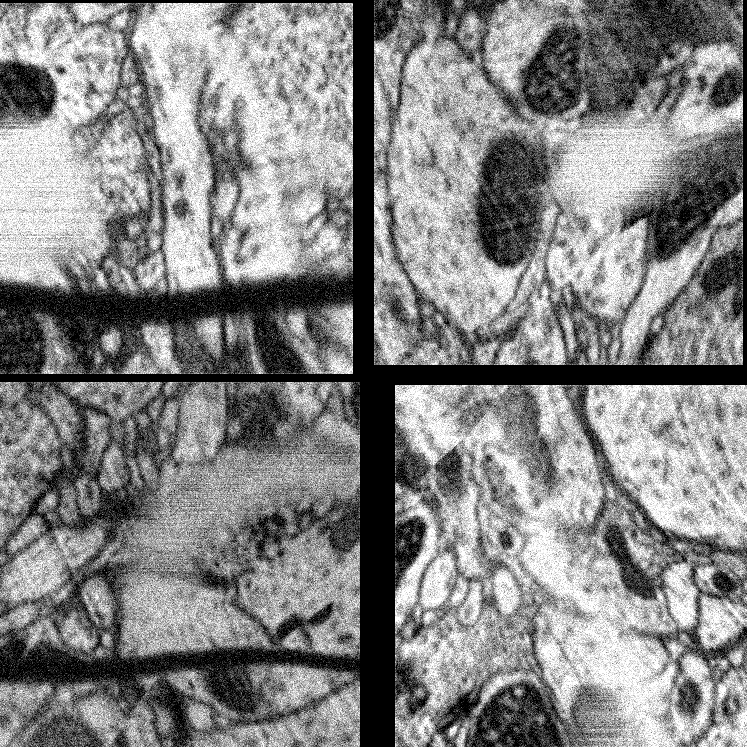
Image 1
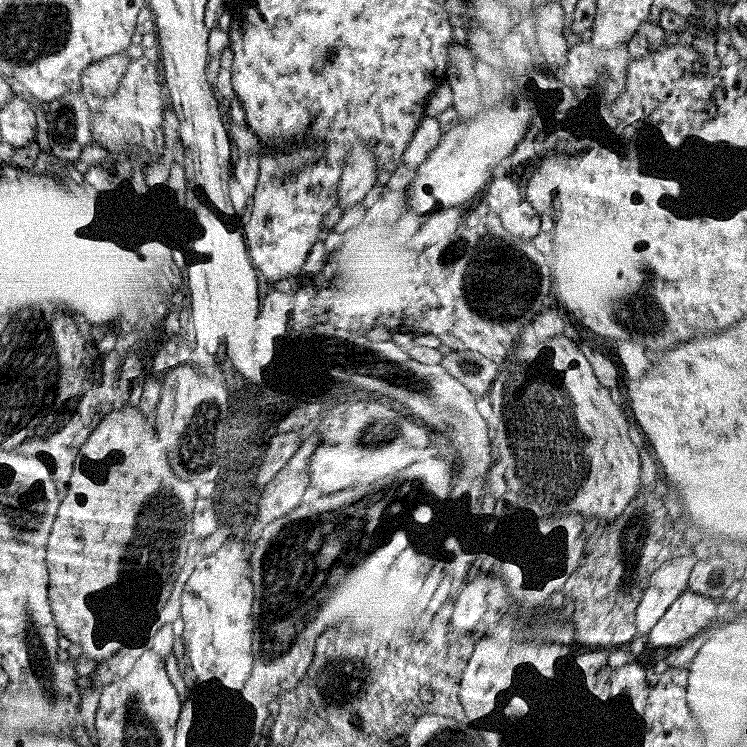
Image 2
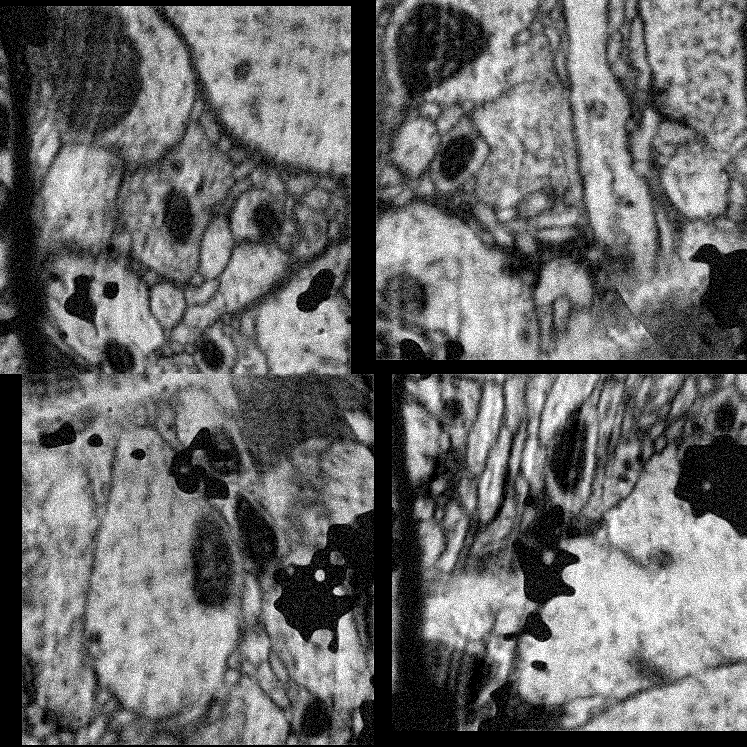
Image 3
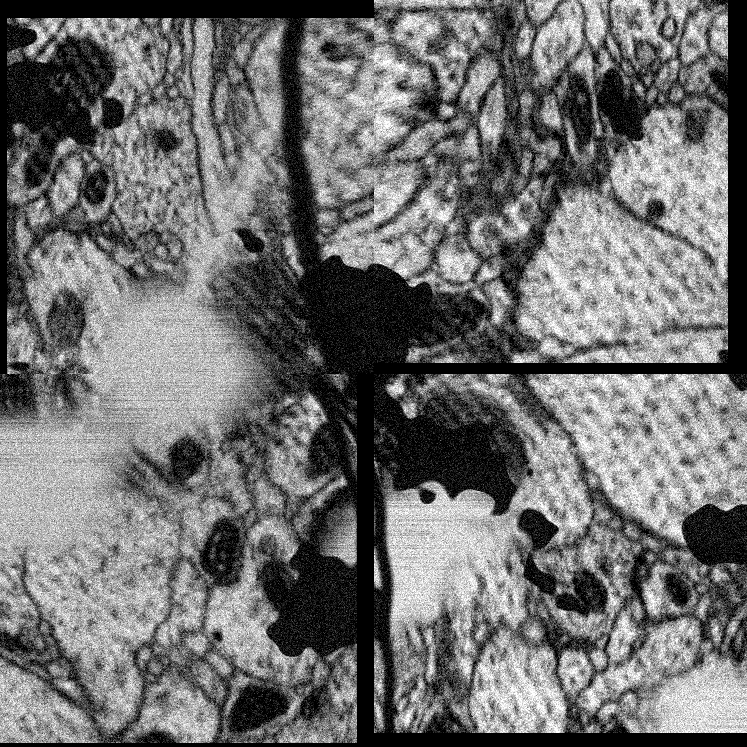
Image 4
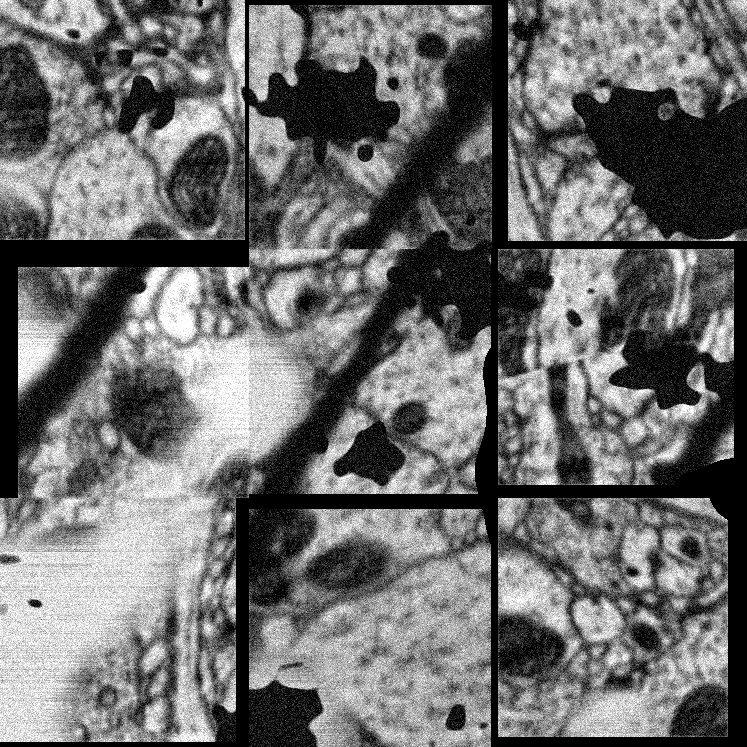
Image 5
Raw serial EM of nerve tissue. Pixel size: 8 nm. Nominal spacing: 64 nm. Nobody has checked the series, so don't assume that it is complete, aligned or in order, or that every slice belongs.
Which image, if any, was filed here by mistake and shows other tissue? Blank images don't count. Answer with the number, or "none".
none

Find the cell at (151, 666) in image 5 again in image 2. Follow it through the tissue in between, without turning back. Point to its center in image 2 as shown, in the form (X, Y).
(156, 177)

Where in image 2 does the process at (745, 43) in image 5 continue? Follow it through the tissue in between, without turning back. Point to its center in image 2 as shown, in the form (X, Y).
(494, 16)

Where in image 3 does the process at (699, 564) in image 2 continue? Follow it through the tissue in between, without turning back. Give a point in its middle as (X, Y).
(253, 217)

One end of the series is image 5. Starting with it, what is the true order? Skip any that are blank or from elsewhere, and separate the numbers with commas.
5, 2, 1, 3, 4

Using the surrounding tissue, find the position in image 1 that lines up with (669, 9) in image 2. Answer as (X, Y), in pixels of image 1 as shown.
(248, 413)

